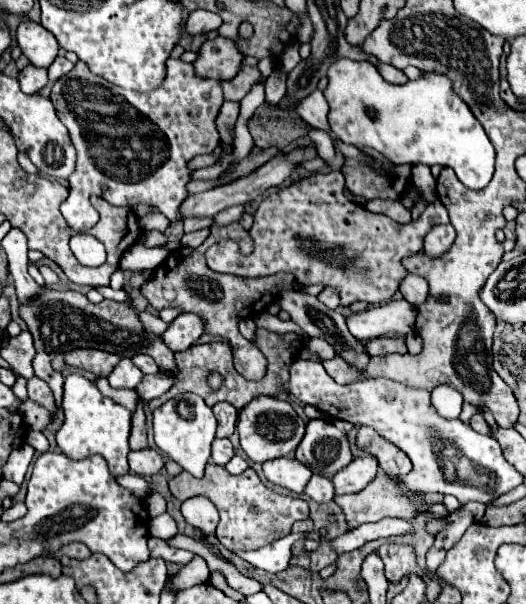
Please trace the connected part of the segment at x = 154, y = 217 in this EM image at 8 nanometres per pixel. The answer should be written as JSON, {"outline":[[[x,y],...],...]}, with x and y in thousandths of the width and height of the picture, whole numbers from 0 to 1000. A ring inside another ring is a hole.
{"outline":[[[306,351],[283,353],[274,359],[266,359],[266,377],[274,382],[302,381],[312,386],[323,373],[323,366]]]}

